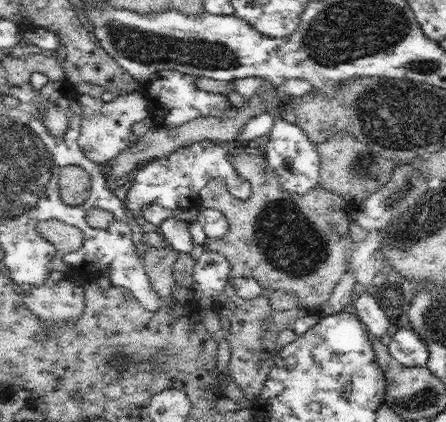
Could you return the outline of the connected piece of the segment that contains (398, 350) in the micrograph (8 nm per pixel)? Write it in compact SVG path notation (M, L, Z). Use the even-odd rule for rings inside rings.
M400 325L400 330L392 339L386 340L389 353L393 359L405 367L425 367L429 359L429 352L424 341L416 334L416 330Z

